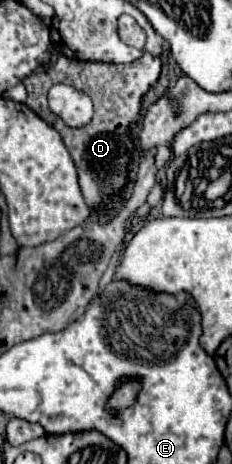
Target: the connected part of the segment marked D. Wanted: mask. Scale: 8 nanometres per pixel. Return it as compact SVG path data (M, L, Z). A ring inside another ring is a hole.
M143 52L143 56L129 64L105 64L105 62L85 62L85 60L73 60L63 54L57 56L55 64L47 68L41 74L31 74L23 80L27 88L27 106L39 114L49 126L63 128L61 120L55 118L55 114L47 106L47 92L55 84L67 84L83 94L87 94L93 100L93 120L83 128L69 128L67 132L59 132L73 162L79 172L79 184L81 192L87 200L87 204L97 210L101 200L113 192L119 192L123 184L127 182L127 164L129 154L133 150L131 140L127 140L129 124L137 118L141 108L141 96L155 84L161 72L161 60L149 52Z

